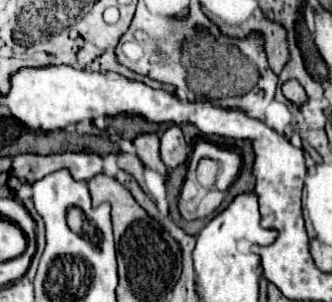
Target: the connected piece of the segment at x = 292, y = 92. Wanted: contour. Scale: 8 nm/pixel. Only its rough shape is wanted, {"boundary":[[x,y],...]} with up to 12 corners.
{"boundary":[[296,79],[282,83],[282,93],[290,103],[302,105],[304,87]]}

